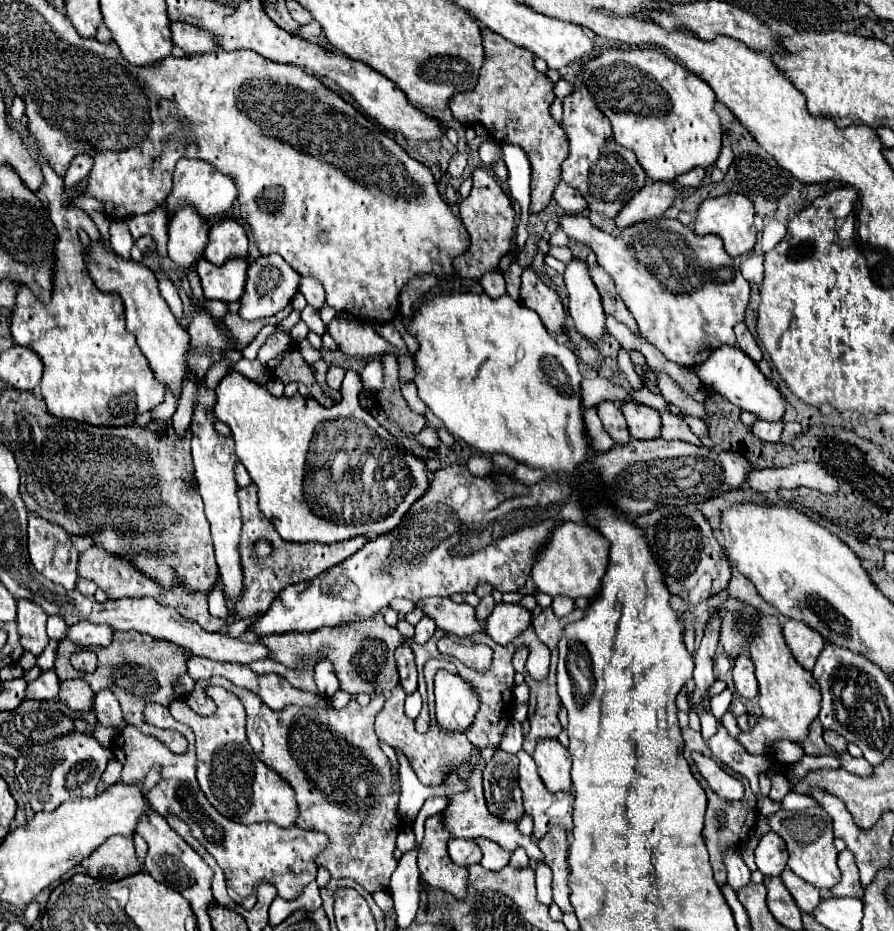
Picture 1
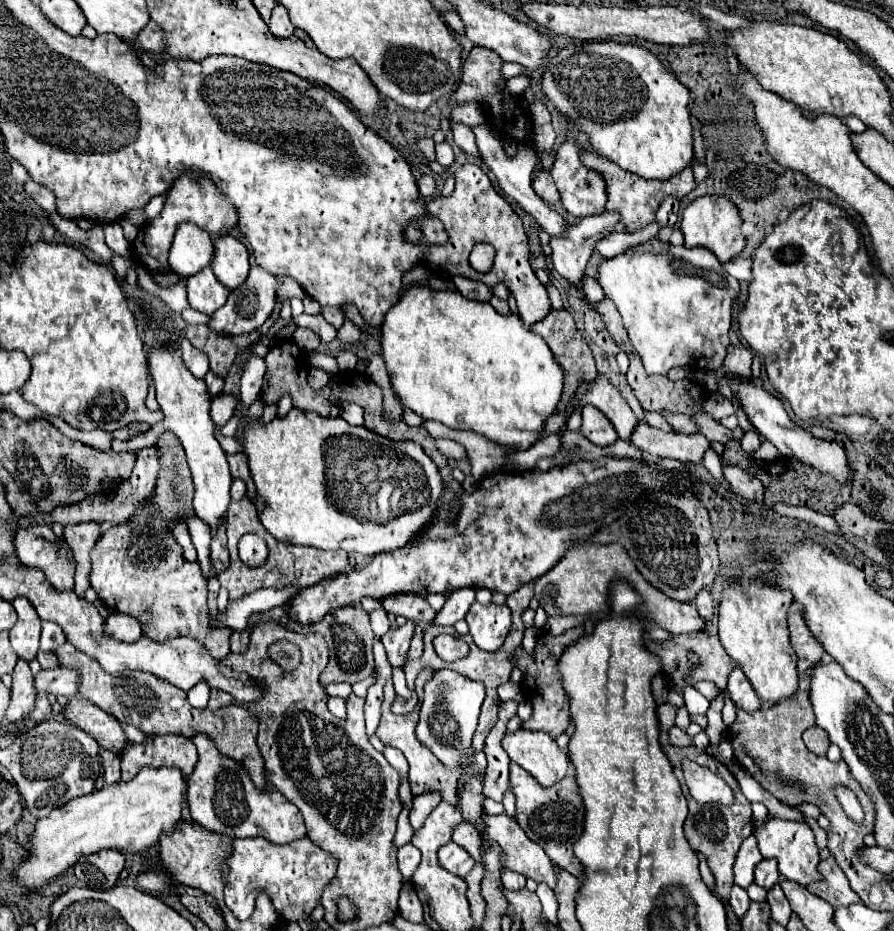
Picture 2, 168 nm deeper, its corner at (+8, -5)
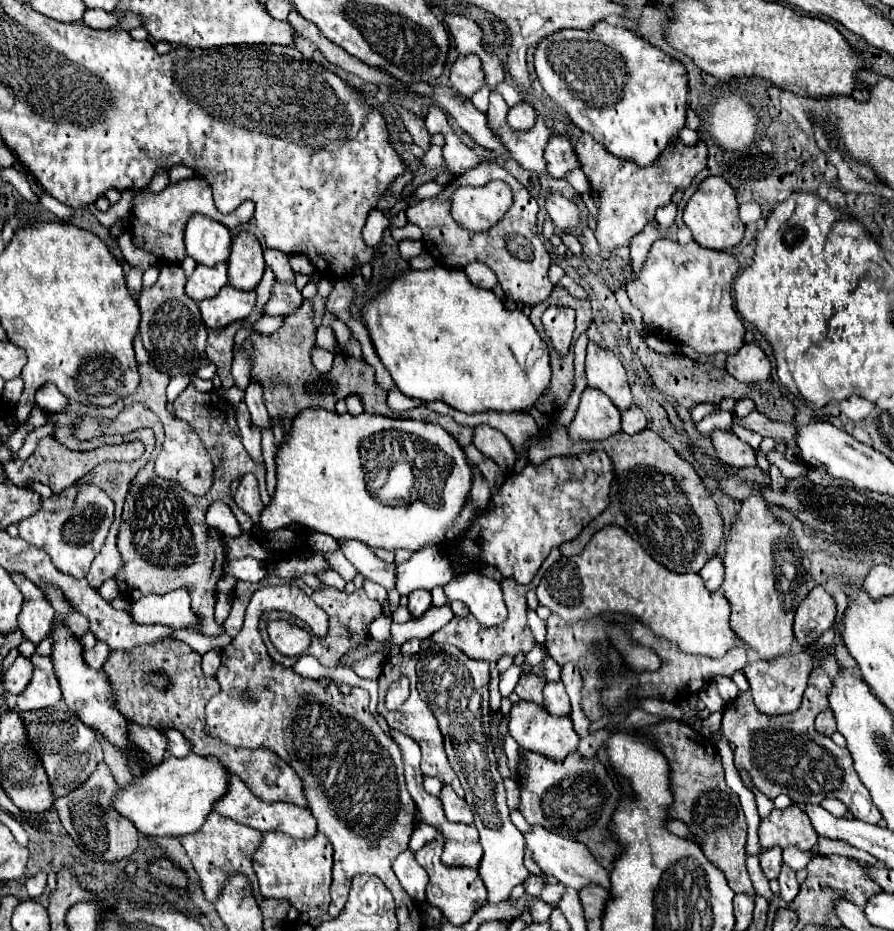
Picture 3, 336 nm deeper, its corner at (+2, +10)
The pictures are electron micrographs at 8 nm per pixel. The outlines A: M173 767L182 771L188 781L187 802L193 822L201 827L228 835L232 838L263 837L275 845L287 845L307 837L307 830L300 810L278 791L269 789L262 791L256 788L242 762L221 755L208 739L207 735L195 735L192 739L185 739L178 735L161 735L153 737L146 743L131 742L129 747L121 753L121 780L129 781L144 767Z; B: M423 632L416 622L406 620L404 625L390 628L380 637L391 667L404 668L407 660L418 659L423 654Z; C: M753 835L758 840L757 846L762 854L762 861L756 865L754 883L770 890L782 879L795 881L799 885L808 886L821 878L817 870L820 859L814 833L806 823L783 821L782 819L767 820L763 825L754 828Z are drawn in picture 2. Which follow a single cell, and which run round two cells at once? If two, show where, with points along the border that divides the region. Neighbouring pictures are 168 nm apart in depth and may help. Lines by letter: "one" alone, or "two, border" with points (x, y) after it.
A: two, border (191, 739), (198, 757), (188, 778)
B: two, border (417, 626), (414, 629), (406, 652), (407, 659)
C: two, border (763, 858), (771, 857), (776, 862), (777, 870), (782, 878)

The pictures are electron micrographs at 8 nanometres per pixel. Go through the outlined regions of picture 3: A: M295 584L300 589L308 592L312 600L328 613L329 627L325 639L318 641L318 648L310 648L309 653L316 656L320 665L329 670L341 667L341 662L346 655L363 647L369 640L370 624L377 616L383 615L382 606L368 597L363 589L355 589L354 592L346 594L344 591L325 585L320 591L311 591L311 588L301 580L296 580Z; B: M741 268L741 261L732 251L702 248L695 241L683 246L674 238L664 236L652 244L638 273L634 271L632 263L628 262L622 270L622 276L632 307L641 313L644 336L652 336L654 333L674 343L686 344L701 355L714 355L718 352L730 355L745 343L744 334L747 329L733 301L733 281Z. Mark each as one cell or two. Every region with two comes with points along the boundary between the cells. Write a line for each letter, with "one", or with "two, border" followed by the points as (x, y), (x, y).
A: one
B: one

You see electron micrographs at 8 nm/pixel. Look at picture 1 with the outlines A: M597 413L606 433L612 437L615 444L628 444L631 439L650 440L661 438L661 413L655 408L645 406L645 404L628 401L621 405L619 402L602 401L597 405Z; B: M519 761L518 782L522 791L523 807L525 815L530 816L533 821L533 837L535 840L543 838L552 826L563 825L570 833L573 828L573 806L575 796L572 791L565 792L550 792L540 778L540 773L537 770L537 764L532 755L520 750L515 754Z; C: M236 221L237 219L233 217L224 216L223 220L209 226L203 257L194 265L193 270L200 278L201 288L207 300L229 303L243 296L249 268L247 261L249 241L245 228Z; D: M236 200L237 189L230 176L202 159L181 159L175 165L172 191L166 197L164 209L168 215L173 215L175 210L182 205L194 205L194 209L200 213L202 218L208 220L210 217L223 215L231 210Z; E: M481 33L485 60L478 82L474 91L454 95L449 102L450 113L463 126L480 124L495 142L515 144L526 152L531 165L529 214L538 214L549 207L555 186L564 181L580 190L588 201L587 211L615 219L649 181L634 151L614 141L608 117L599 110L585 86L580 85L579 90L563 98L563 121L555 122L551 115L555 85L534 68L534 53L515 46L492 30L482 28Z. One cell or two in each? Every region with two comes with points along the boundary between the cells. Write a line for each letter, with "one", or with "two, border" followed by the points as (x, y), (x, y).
A: two, border (622, 405), (621, 412), (631, 438)
B: one
C: two, border (203, 256), (216, 265), (222, 265), (227, 260), (237, 256), (246, 259)
D: one
E: two, border (561, 123), (560, 125), (566, 135), (569, 148), (568, 153), (560, 164), (561, 180)

